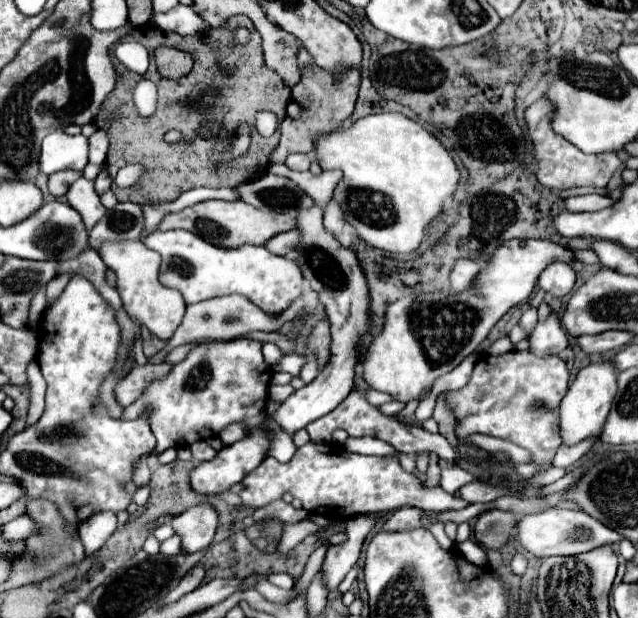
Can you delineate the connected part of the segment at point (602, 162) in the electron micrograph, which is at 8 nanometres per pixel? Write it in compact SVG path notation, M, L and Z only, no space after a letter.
M547 99L535 101L525 111L525 125L527 133L533 141L533 173L539 179L543 187L549 189L573 189L573 187L605 187L611 179L611 175L619 169L621 159L617 153L599 153L599 155L587 155L581 153L575 145L571 145L567 139L551 131L549 119L551 119L551 103Z

